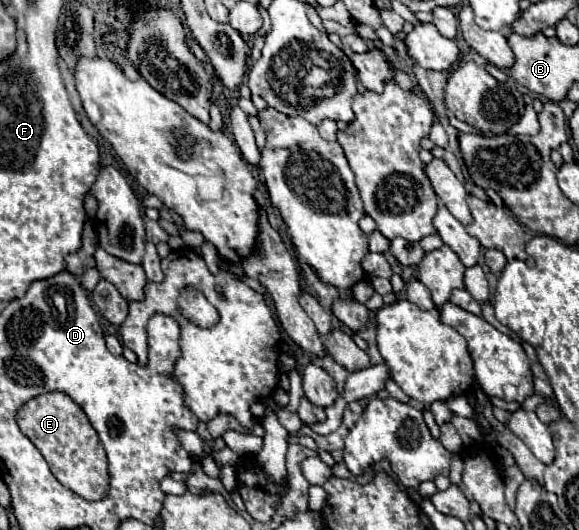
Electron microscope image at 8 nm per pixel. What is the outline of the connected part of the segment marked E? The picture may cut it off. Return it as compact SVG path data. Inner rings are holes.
M48 391L26 401L16 421L20 431L36 445L44 455L54 477L70 491L86 501L100 501L109 490L108 462L98 433L90 425L86 413L66 393Z

